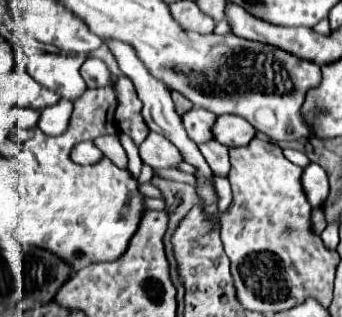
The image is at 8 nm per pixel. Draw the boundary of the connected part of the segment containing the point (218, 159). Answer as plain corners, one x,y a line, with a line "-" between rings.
206,141
198,145
200,151
204,153
204,159
208,161
208,165
212,167
212,171
218,177
228,177
230,171
230,161
228,161
228,147
220,145
218,141

